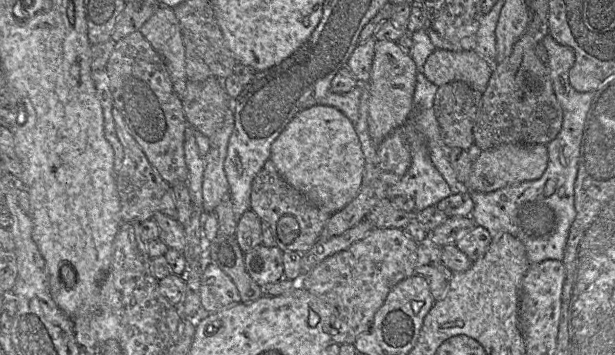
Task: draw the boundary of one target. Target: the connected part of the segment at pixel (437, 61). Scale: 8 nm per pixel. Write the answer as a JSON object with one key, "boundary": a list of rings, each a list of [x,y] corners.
{"boundary":[[[436,49],[426,60],[421,73],[438,87],[462,81],[484,93],[493,72],[493,63],[474,51]]]}

